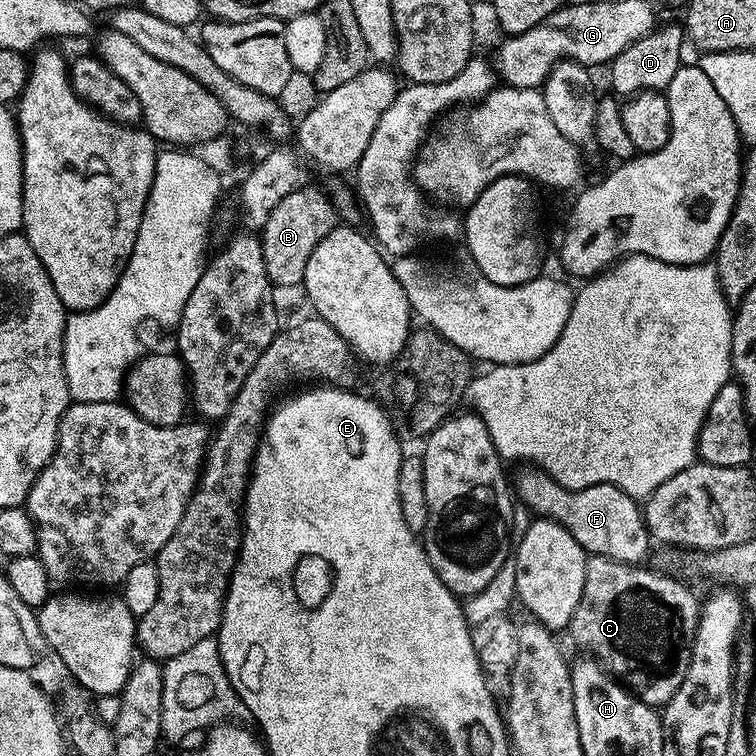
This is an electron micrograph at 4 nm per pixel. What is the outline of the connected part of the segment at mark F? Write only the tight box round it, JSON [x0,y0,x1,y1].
[514,466,650,562]

